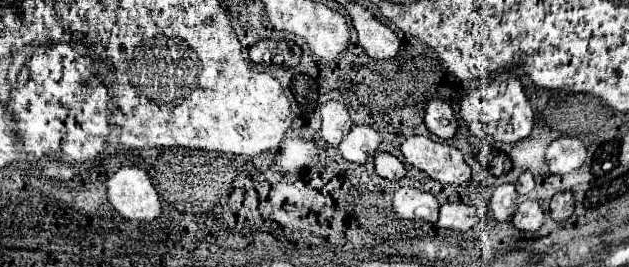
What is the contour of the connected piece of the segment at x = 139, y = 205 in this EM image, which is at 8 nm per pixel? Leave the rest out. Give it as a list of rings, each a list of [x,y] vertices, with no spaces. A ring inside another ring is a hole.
[[[120,168],[108,180],[108,200],[116,212],[128,220],[154,220],[162,214],[162,204],[148,174],[138,168]]]

